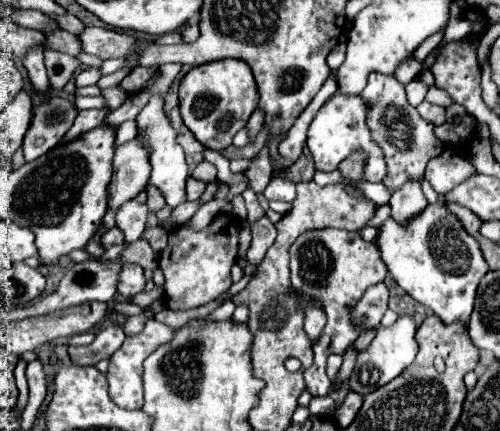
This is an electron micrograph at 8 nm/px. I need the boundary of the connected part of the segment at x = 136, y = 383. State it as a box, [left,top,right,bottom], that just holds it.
[106,319,176,409]

